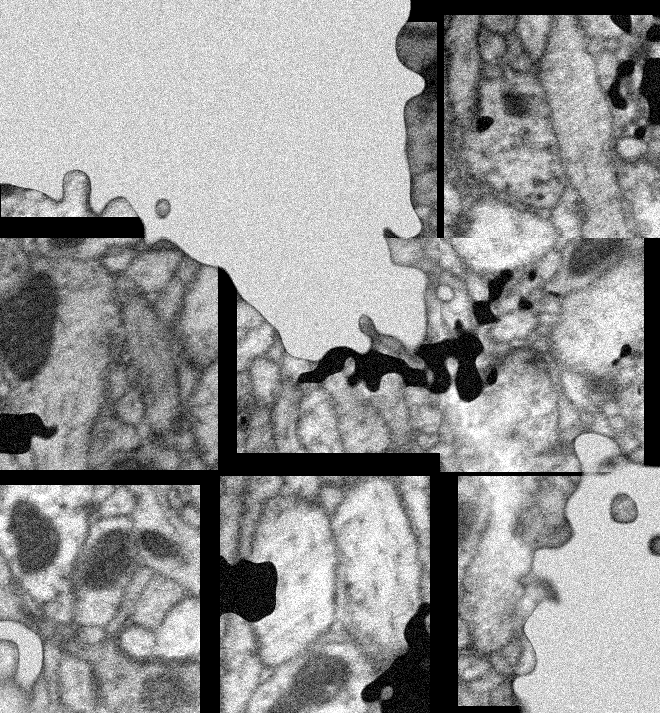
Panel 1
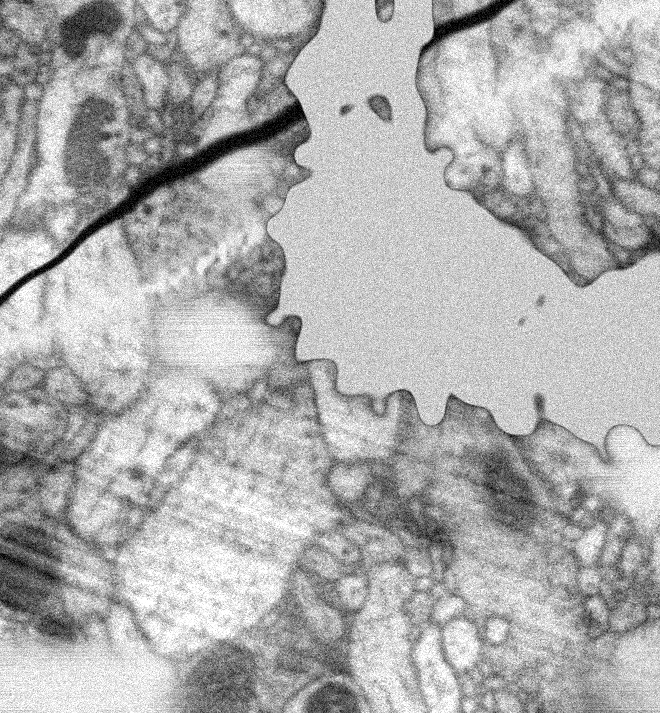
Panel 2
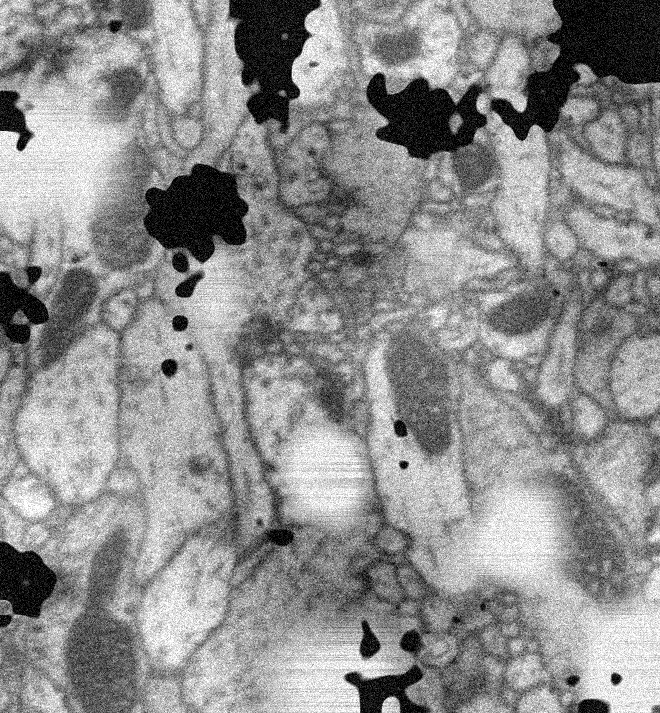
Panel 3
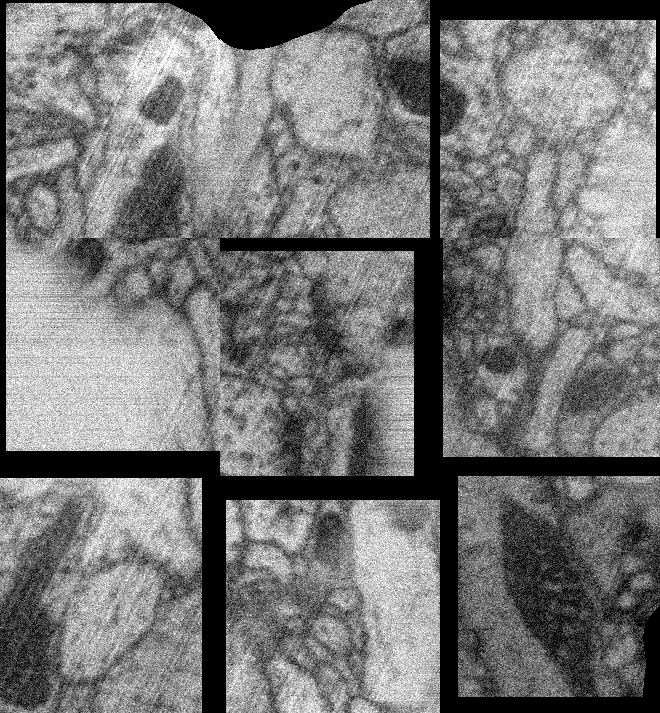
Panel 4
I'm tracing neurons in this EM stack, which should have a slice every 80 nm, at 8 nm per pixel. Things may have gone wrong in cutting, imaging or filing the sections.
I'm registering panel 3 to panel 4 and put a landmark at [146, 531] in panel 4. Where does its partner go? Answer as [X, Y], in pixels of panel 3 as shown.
[203, 526]

